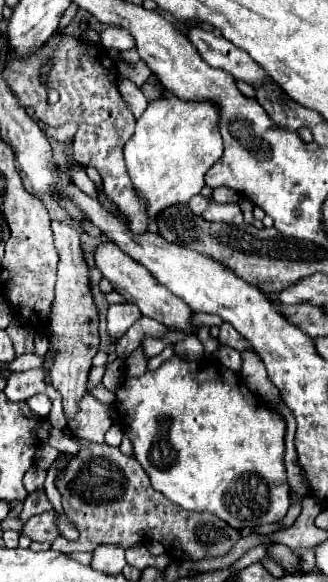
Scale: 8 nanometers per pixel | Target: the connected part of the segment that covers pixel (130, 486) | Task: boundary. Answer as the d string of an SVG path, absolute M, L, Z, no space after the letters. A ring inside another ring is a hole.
M76 437L76 441L80 443L80 451L70 457L64 479L56 479L56 489L62 495L66 517L80 531L80 539L67 541L59 537L52 543L52 550L62 553L92 551L100 543L118 543L128 549L136 543L146 545L158 541L166 547L172 561L202 561L226 555L232 545L240 541L240 533L222 519L216 519L216 515L184 511L166 495L154 491L146 471L134 457L120 453L116 447L112 455L92 455L90 441L82 437Z

